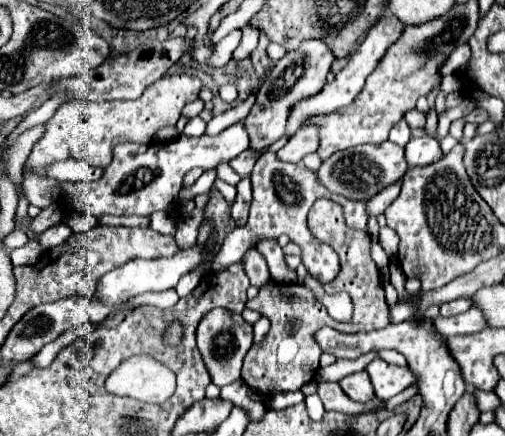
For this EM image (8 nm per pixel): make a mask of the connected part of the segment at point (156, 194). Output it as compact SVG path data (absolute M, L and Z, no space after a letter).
M242 123L230 125L220 135L200 135L188 137L178 135L168 143L124 143L116 145L112 151L110 165L104 167L100 181L92 183L62 183L62 201L80 213L94 217L100 215L152 215L156 211L166 211L178 203L178 193L182 189L182 177L194 169L214 169L222 161L230 161L248 149L248 135Z

